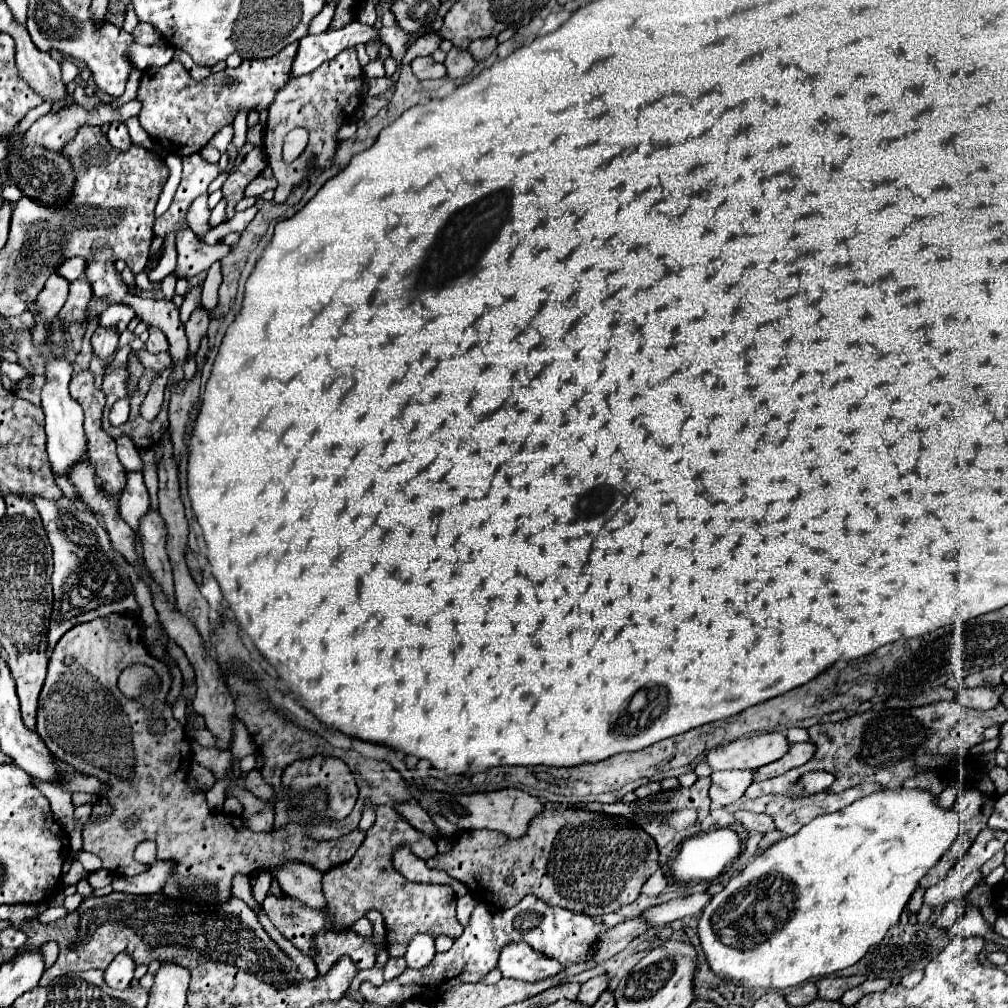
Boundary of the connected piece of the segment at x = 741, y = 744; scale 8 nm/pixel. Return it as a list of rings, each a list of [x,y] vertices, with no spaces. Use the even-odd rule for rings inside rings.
[[[763,733],[747,739],[733,741],[725,747],[717,747],[707,755],[707,763],[713,771],[727,769],[759,769],[765,763],[781,759],[789,751],[785,733]]]

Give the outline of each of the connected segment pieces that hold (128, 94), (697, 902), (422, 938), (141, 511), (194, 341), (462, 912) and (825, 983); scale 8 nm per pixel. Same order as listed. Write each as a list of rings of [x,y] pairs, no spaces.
[[[133,69],[125,88],[125,92],[123,97],[119,97],[113,101],[113,107],[121,107],[123,103],[127,103],[127,101],[131,101],[131,99],[135,99],[135,95],[137,95],[140,78],[142,75],[142,71],[138,69]]]
[[[693,893],[689,897],[683,899],[673,899],[665,905],[657,905],[651,907],[651,911],[643,913],[643,917],[653,925],[653,927],[661,927],[665,923],[683,919],[683,917],[691,917],[703,911],[703,907],[709,903],[711,895],[709,893]]]
[[[417,934],[409,943],[405,961],[411,969],[423,969],[436,954],[434,938],[427,934]]]
[[[127,471],[125,475],[127,475],[127,483],[125,489],[121,491],[119,513],[129,523],[129,527],[137,531],[141,517],[149,511],[149,493],[143,483],[141,471]]]
[[[197,307],[189,321],[185,323],[185,329],[187,329],[187,339],[189,339],[189,351],[195,353],[195,349],[199,349],[199,341],[201,337],[207,333],[207,325],[209,325],[209,317],[207,317],[207,311],[203,307]]]
[[[465,895],[465,897],[457,899],[457,919],[461,925],[467,925],[469,915],[475,909],[475,905],[477,905],[477,901],[473,899],[473,895]]]
[[[855,975],[855,977],[823,977],[821,981],[817,981],[819,987],[819,997],[821,999],[829,999],[829,1001],[837,1001],[843,997],[843,993],[847,989],[853,989],[857,985],[861,985],[865,981],[865,975]]]

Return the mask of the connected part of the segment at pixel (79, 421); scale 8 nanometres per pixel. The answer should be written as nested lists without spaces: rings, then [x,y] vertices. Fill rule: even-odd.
[[[57,357],[45,363],[45,385],[41,389],[41,407],[45,411],[45,431],[47,431],[47,453],[49,463],[55,473],[67,475],[67,471],[87,453],[87,439],[83,431],[83,409],[69,395],[69,381],[73,375],[71,361]]]

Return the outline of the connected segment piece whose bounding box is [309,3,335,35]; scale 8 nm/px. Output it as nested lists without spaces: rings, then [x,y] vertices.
[[[327,3],[327,5],[323,7],[323,11],[321,11],[313,21],[311,21],[309,33],[311,33],[311,35],[317,35],[317,33],[327,31],[327,29],[329,29],[329,25],[331,25],[333,15],[335,15],[335,3]]]

